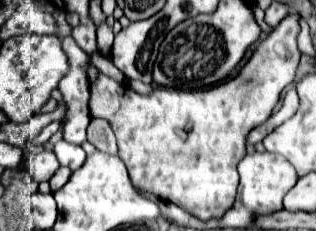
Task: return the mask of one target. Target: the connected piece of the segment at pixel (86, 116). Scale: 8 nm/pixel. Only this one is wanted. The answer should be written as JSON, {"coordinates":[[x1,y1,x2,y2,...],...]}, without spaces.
{"coordinates":[[72,36,62,40,62,48,70,58,70,72,60,80,60,92,64,102,68,104,68,114,64,122,64,138,72,144,86,142,86,128,90,124,90,110,88,110,88,98,90,98,90,84,84,74,84,68,88,64,88,54,78,48]]}

